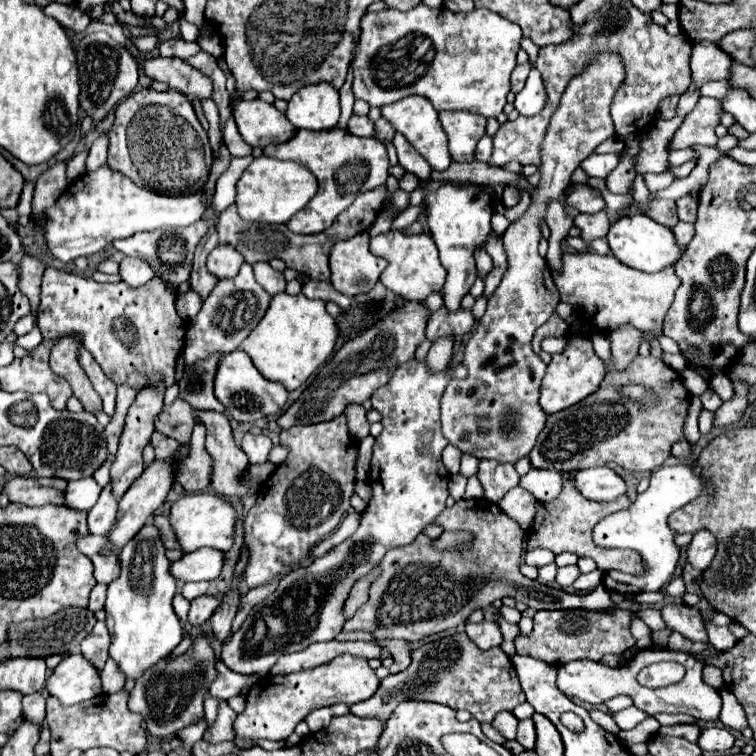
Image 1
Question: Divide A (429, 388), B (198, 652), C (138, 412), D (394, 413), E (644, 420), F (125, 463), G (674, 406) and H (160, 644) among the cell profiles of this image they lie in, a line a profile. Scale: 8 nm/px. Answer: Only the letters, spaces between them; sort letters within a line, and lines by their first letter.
A D
B
C F
E G
H

